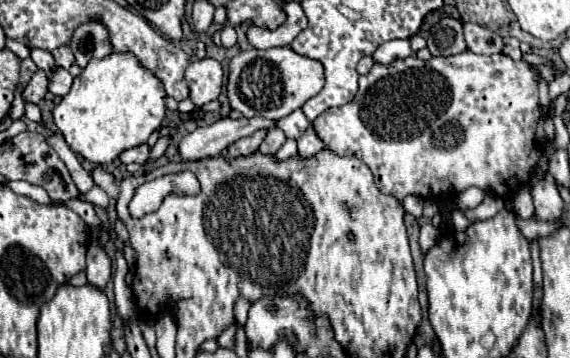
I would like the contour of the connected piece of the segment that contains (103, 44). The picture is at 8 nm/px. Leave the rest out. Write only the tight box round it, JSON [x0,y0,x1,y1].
[71,20,113,68]

